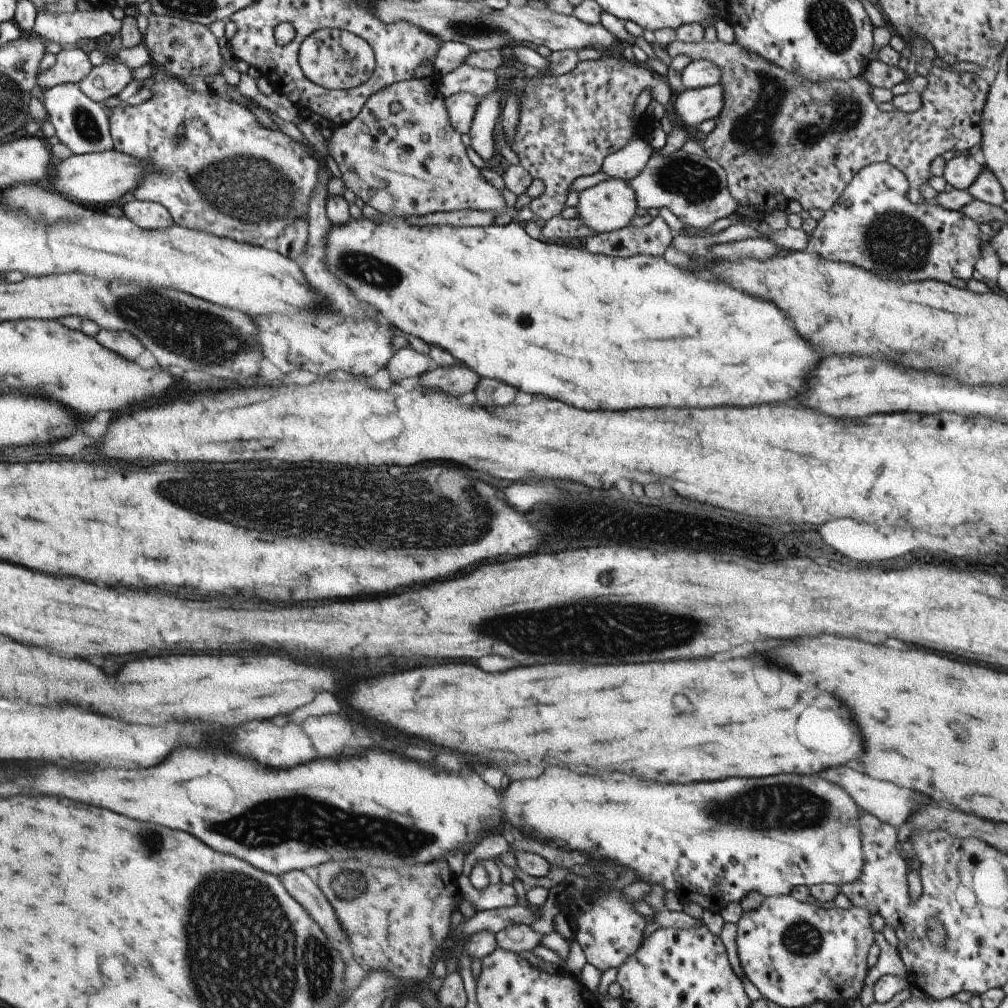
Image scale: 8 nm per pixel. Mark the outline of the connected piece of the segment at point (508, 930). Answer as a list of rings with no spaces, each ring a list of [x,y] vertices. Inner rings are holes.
[[[515,923],[498,930],[495,936],[497,947],[519,954],[533,950],[544,934],[533,931],[529,925]]]

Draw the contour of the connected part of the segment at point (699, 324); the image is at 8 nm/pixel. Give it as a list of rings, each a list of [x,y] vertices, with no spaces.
[[[380,216],[379,222],[366,217],[351,219],[328,228],[324,236],[324,264],[337,277],[353,298],[373,307],[382,320],[391,328],[405,332],[409,336],[421,338],[427,344],[435,344],[447,350],[453,358],[467,364],[479,376],[501,380],[517,390],[543,394],[575,408],[585,410],[629,410],[629,408],[711,408],[711,406],[751,406],[751,404],[771,404],[789,400],[799,384],[805,386],[805,376],[813,370],[819,358],[809,350],[809,346],[795,334],[795,330],[785,322],[785,316],[769,302],[747,296],[733,288],[727,288],[709,278],[697,278],[693,274],[683,274],[678,267],[665,263],[662,257],[633,255],[627,258],[596,255],[585,249],[572,248],[553,242],[541,242],[527,235],[515,220],[507,225],[480,227],[454,227],[449,225],[423,225],[408,223],[404,217],[397,219]]]

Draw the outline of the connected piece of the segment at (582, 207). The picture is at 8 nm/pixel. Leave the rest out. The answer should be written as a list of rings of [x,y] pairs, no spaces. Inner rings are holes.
[[[607,177],[577,194],[576,218],[597,233],[622,229],[635,216],[635,192],[620,178]]]

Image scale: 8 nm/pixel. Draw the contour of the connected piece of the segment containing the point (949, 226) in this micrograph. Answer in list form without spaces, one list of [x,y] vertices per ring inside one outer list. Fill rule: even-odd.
[[[887,162],[864,166],[853,175],[839,200],[816,222],[813,234],[808,234],[808,243],[803,251],[820,259],[849,262],[891,280],[969,280],[973,264],[981,254],[982,242],[987,240],[979,231],[979,223],[961,211],[944,209],[931,200],[911,202],[906,197],[908,181],[902,172]]]

